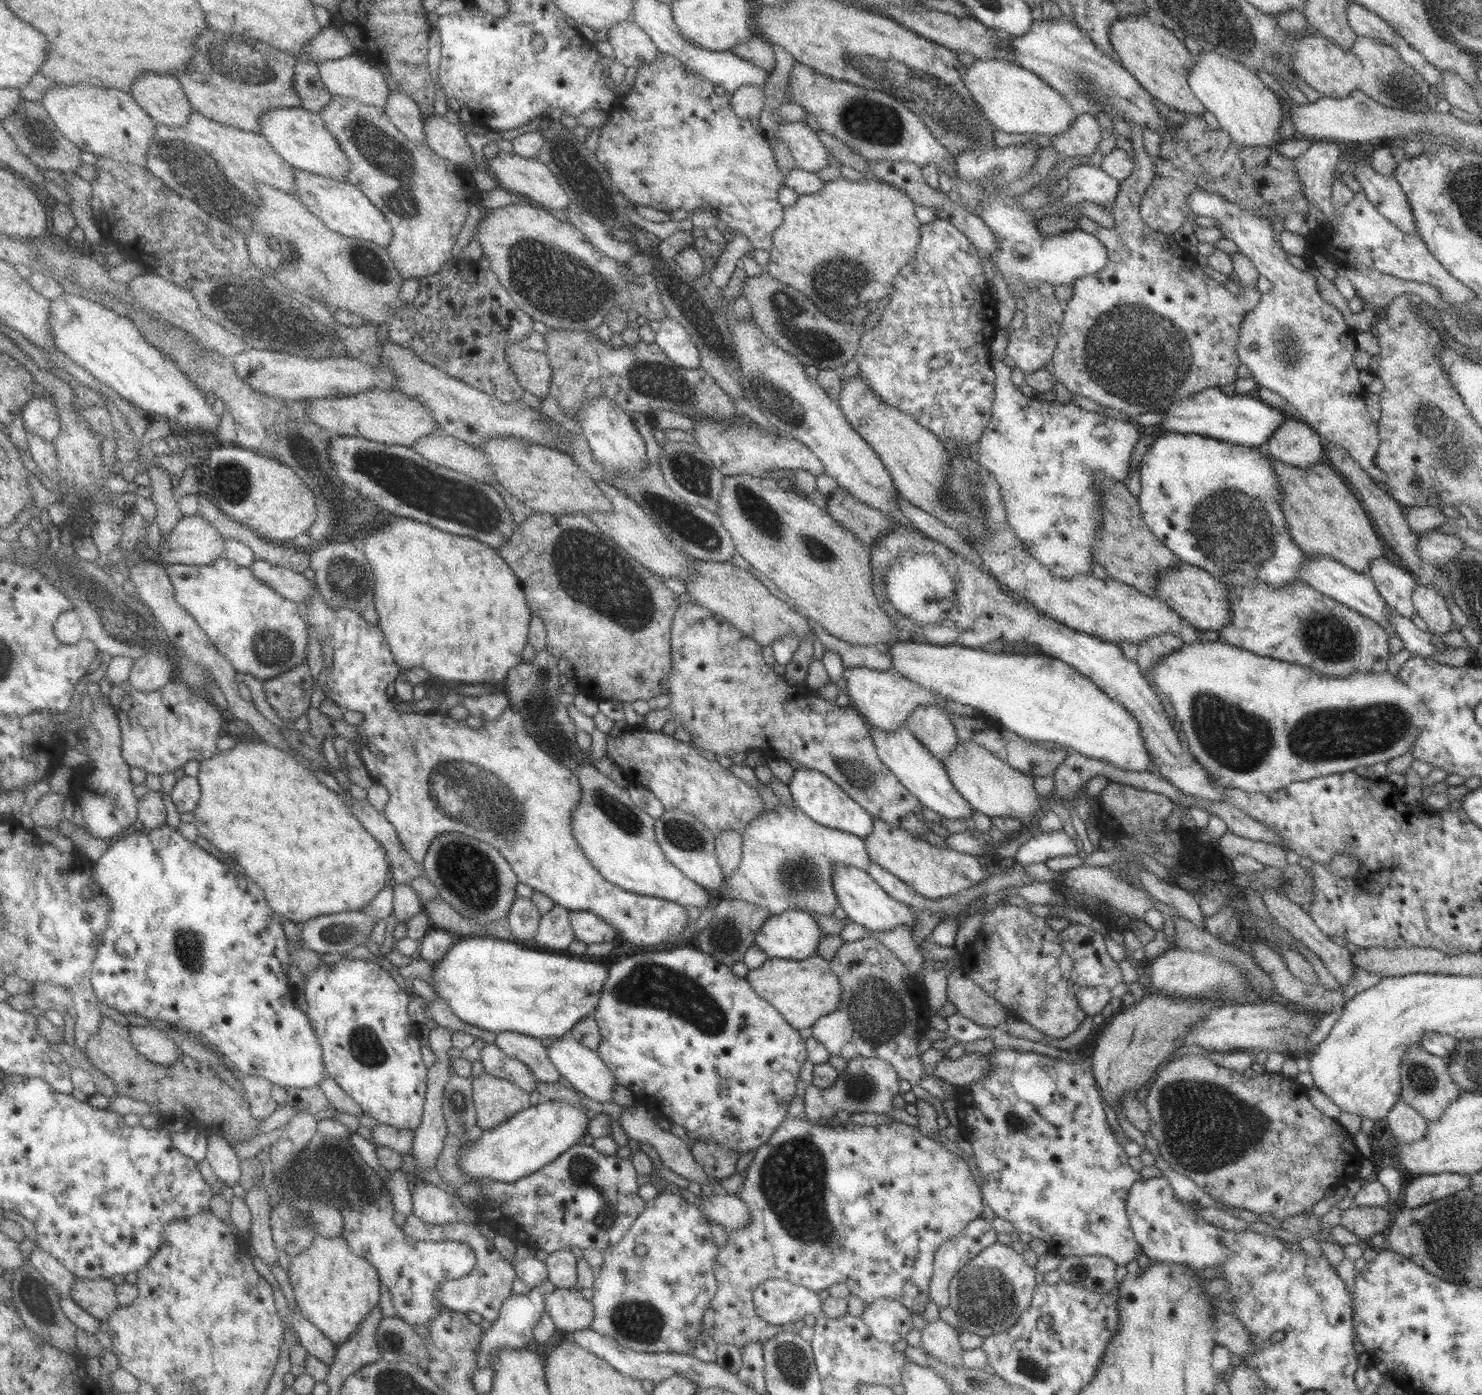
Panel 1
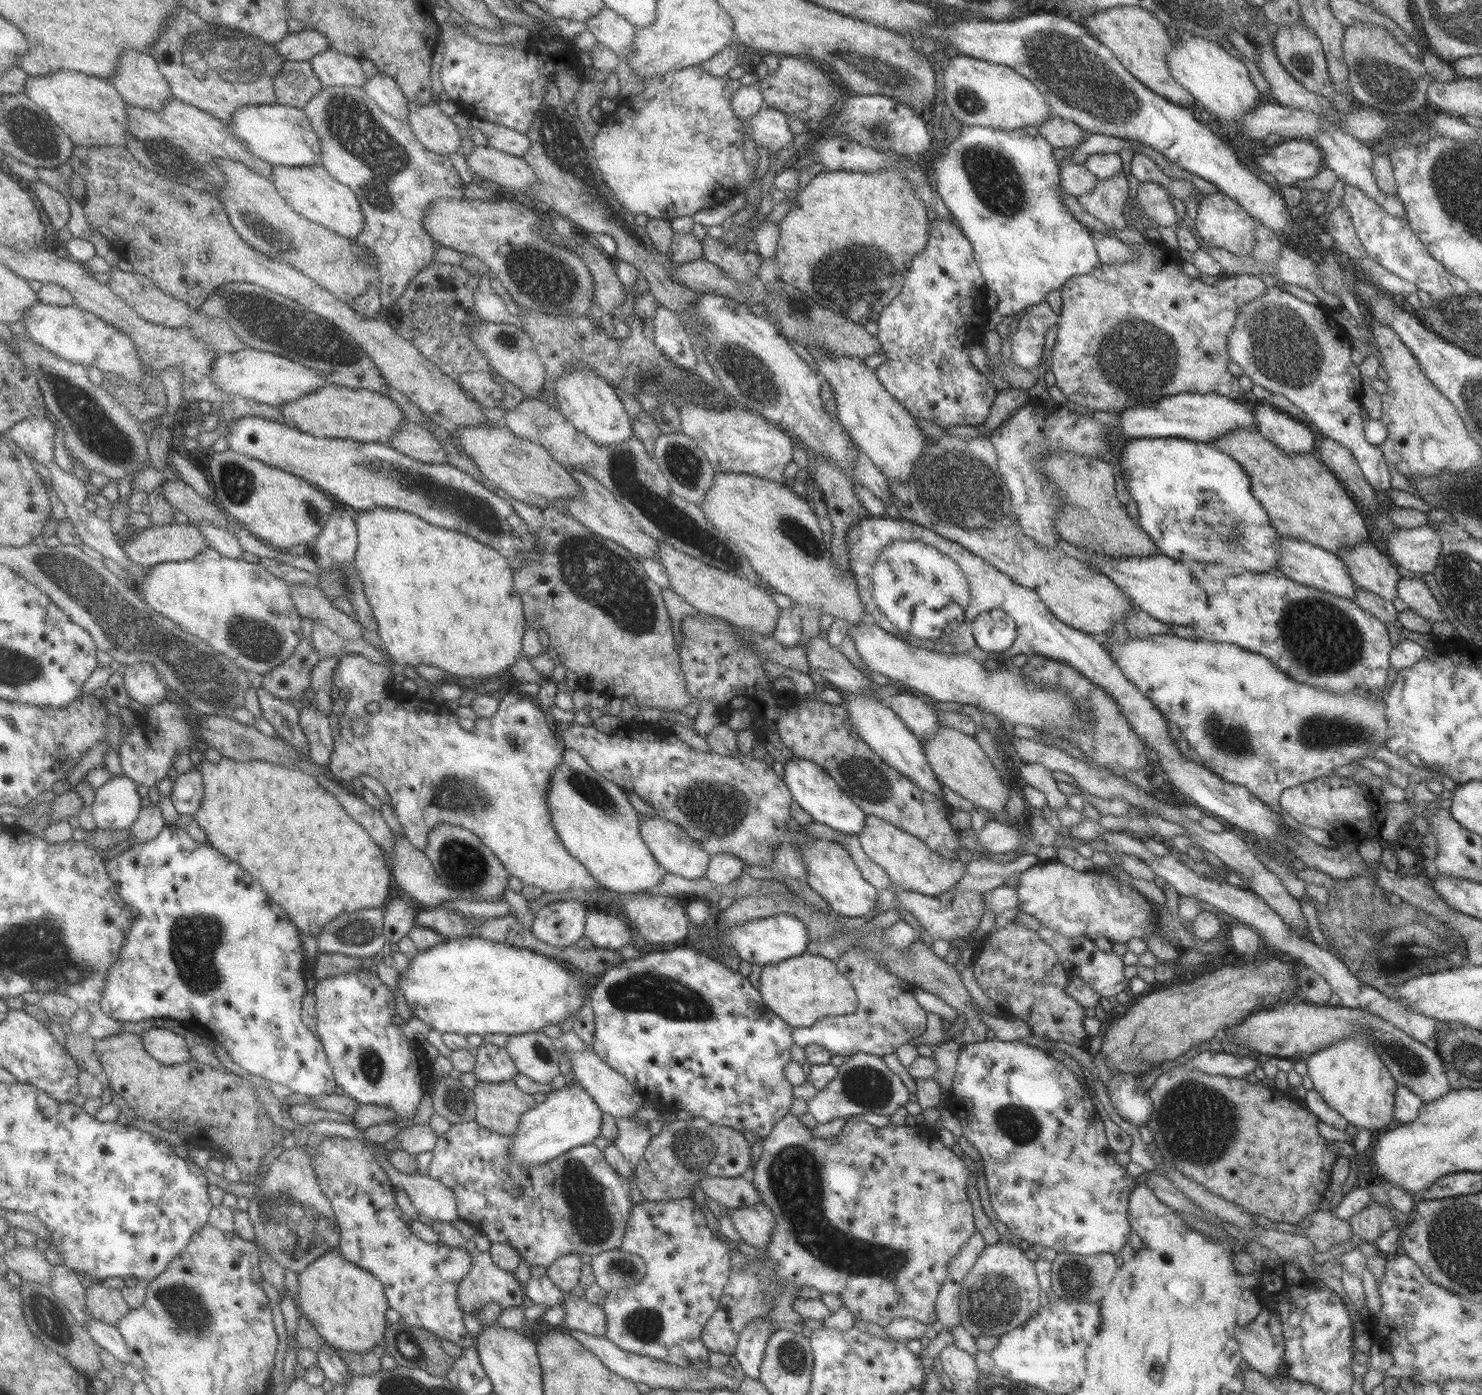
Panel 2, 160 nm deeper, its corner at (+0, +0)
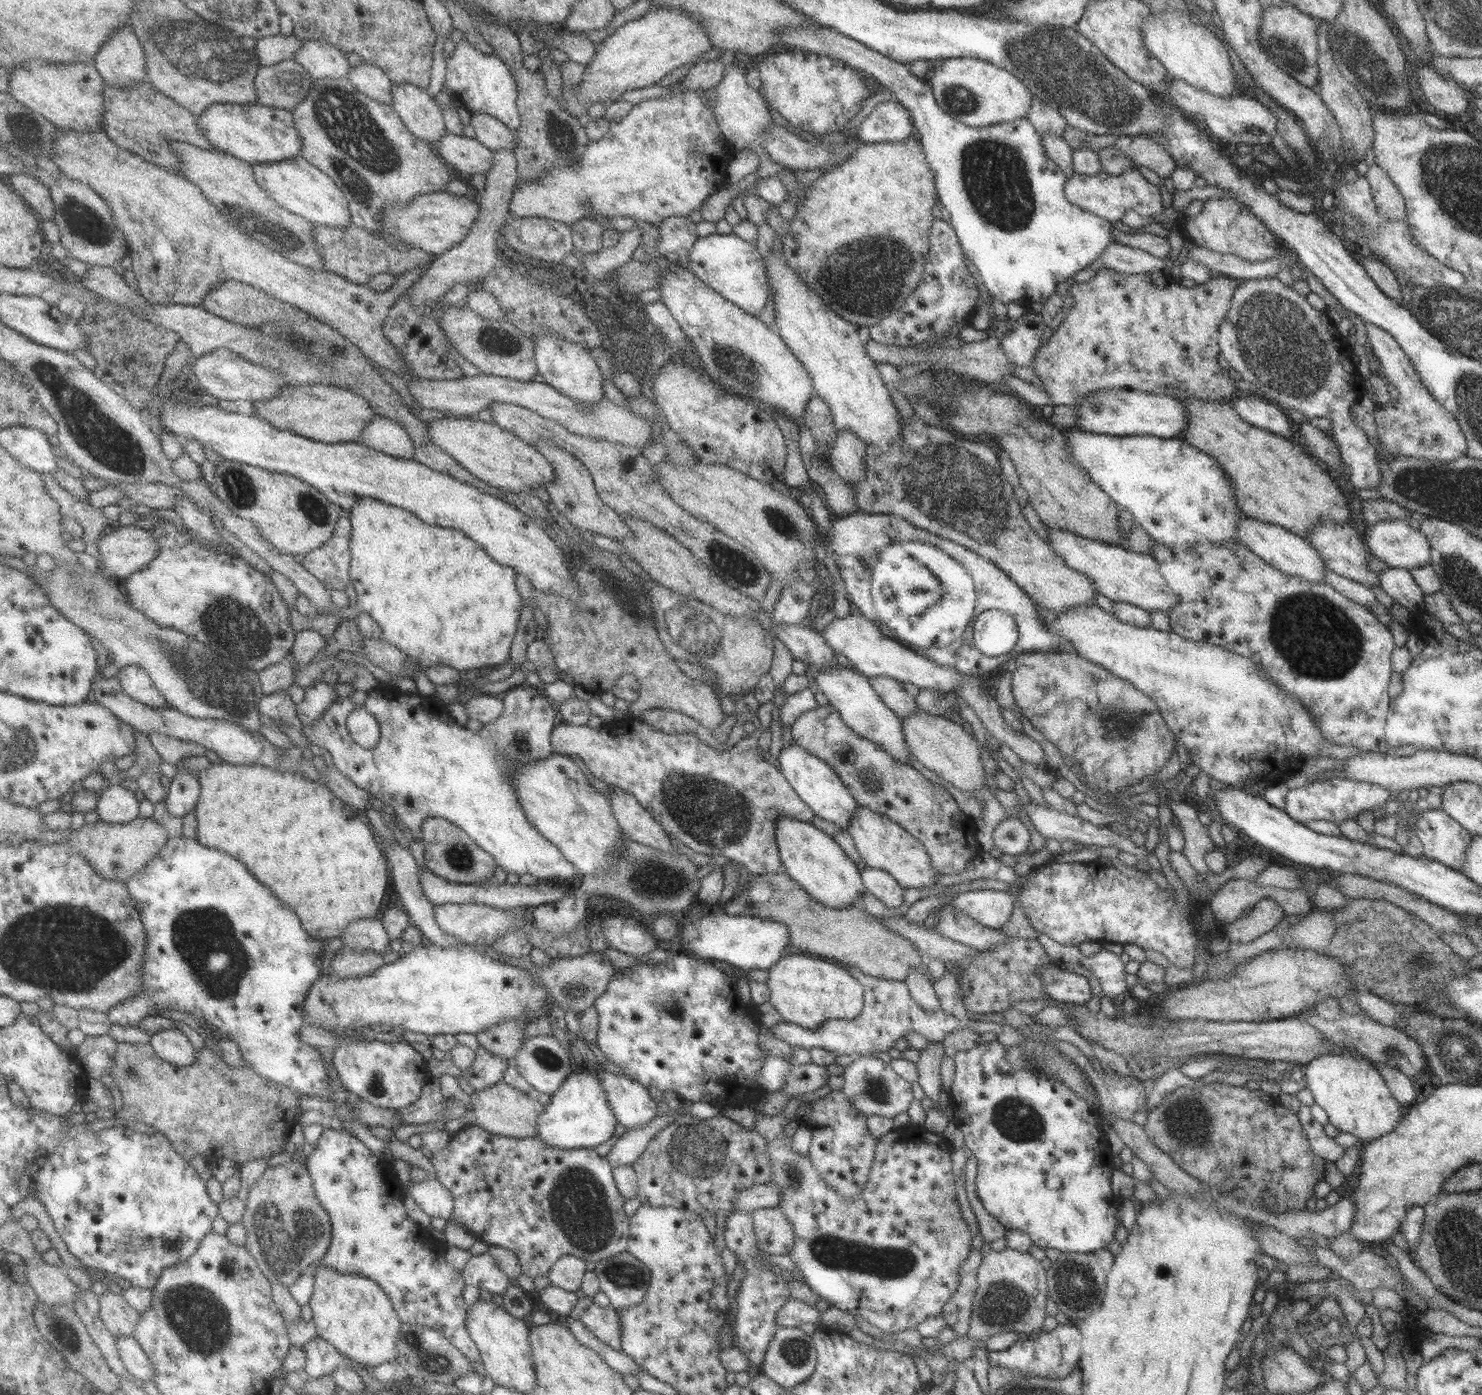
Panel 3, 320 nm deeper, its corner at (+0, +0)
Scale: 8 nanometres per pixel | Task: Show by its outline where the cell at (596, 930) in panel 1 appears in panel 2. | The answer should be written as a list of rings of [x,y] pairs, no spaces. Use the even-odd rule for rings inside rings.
[[[588,907],[586,911],[585,936],[592,940],[594,946],[615,951],[634,943],[632,928],[626,917],[594,907]]]

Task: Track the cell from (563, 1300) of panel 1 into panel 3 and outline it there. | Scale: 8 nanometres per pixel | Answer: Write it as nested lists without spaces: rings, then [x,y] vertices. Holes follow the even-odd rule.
[[[592,1303],[590,1308],[580,1316],[580,1320],[602,1342],[618,1352],[623,1352],[622,1324],[618,1318],[618,1311],[612,1305],[602,1308]]]

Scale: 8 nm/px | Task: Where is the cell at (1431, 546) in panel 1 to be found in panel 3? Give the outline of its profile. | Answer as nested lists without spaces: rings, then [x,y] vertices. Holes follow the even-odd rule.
[[[1379,520],[1367,528],[1363,537],[1370,554],[1390,567],[1410,570],[1431,562],[1426,535],[1410,527],[1406,520]]]

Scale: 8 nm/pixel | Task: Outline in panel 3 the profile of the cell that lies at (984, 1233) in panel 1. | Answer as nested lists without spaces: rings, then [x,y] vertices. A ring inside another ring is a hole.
[[[970,1252],[970,1257],[960,1268],[961,1279],[958,1288],[942,1308],[941,1316],[946,1320],[946,1326],[956,1331],[959,1336],[966,1336],[970,1331],[973,1300],[979,1285],[977,1272],[982,1260],[981,1252]]]

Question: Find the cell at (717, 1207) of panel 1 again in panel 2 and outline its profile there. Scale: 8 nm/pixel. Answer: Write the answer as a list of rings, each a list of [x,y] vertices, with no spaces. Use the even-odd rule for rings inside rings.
[[[754,1204],[734,1211],[729,1210],[734,1228],[744,1242],[756,1249],[766,1249],[774,1232],[774,1214],[764,1204]]]

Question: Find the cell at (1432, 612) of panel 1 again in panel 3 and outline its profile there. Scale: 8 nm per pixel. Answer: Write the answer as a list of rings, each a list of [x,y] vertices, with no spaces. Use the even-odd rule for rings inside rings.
[[[1388,567],[1379,573],[1379,585],[1394,600],[1408,611],[1414,612],[1424,607],[1424,592],[1414,581],[1408,569]]]

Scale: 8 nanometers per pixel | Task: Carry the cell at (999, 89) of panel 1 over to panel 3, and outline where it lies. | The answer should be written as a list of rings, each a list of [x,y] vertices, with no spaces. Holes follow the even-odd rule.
[[[977,58],[937,60],[930,84],[938,106],[952,118],[973,127],[1024,118],[1030,110],[1031,90],[1011,72]]]

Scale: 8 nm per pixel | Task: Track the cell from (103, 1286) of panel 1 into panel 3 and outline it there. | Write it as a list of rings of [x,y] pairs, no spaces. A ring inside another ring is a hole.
[[[104,1292],[101,1300],[102,1317],[107,1328],[118,1338],[135,1336],[142,1313],[134,1308],[123,1293]]]

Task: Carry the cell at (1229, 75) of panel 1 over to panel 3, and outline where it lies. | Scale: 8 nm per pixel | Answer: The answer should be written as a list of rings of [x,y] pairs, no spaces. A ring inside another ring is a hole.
[[[1168,8],[1166,14],[1150,14],[1142,24],[1142,38],[1147,49],[1161,62],[1171,77],[1179,78],[1204,92],[1218,96],[1243,95],[1228,51],[1214,32],[1190,20],[1191,9]]]

